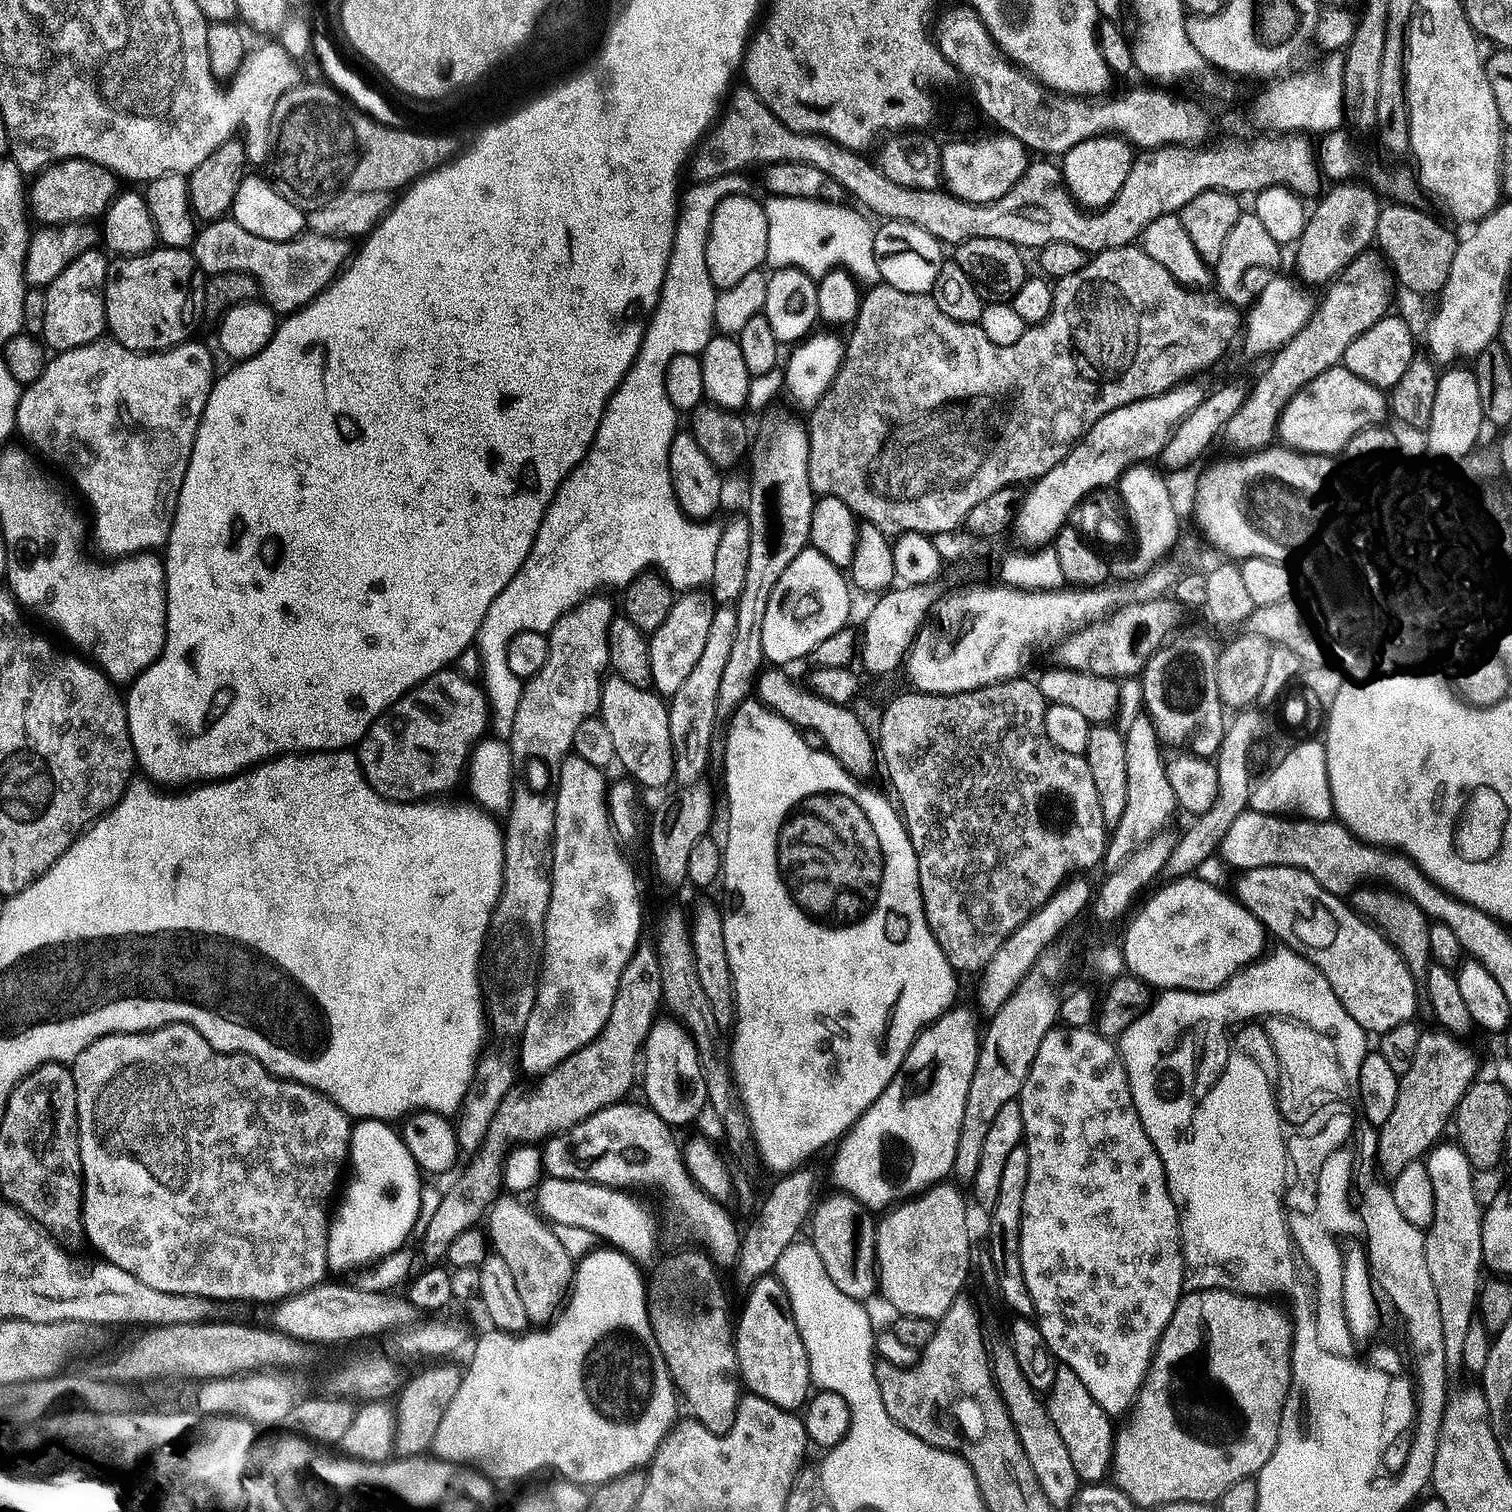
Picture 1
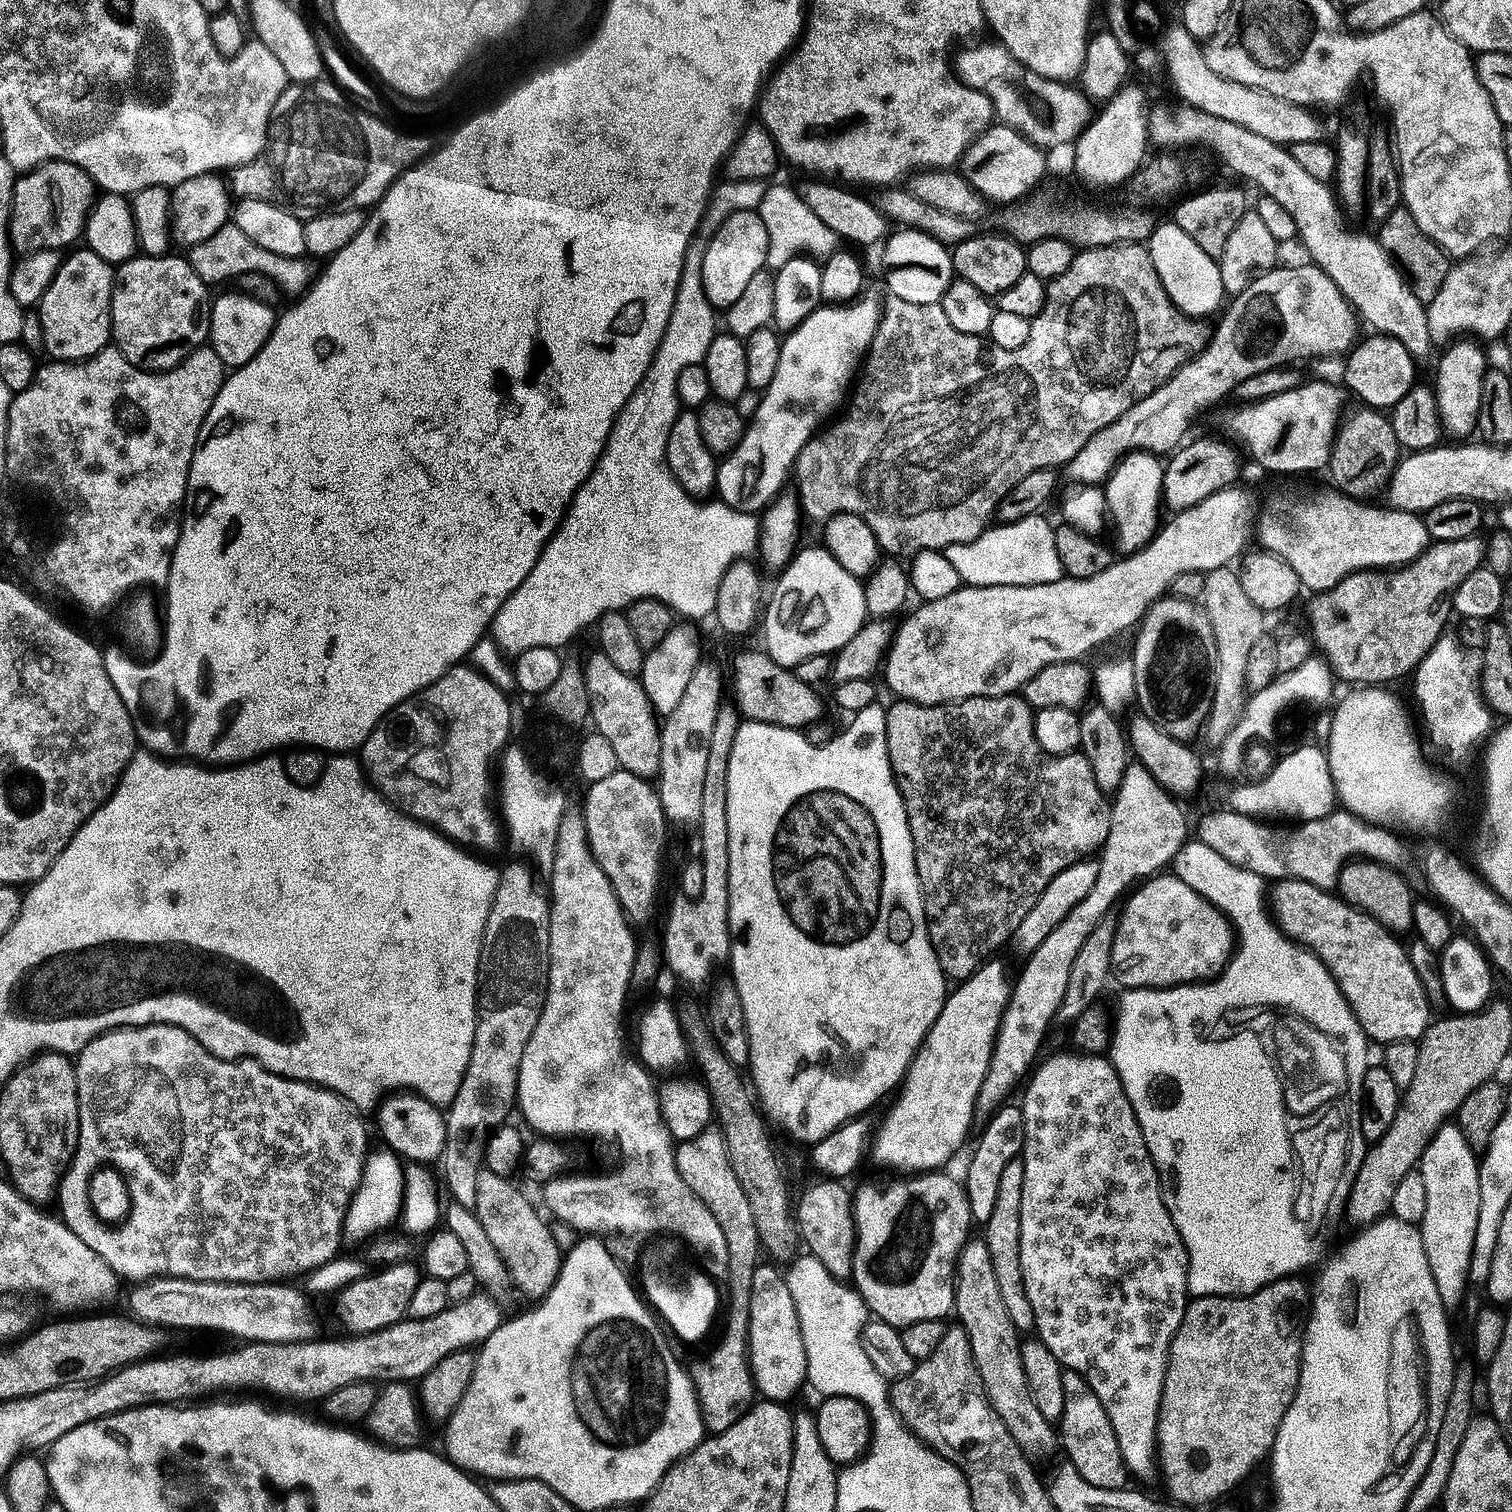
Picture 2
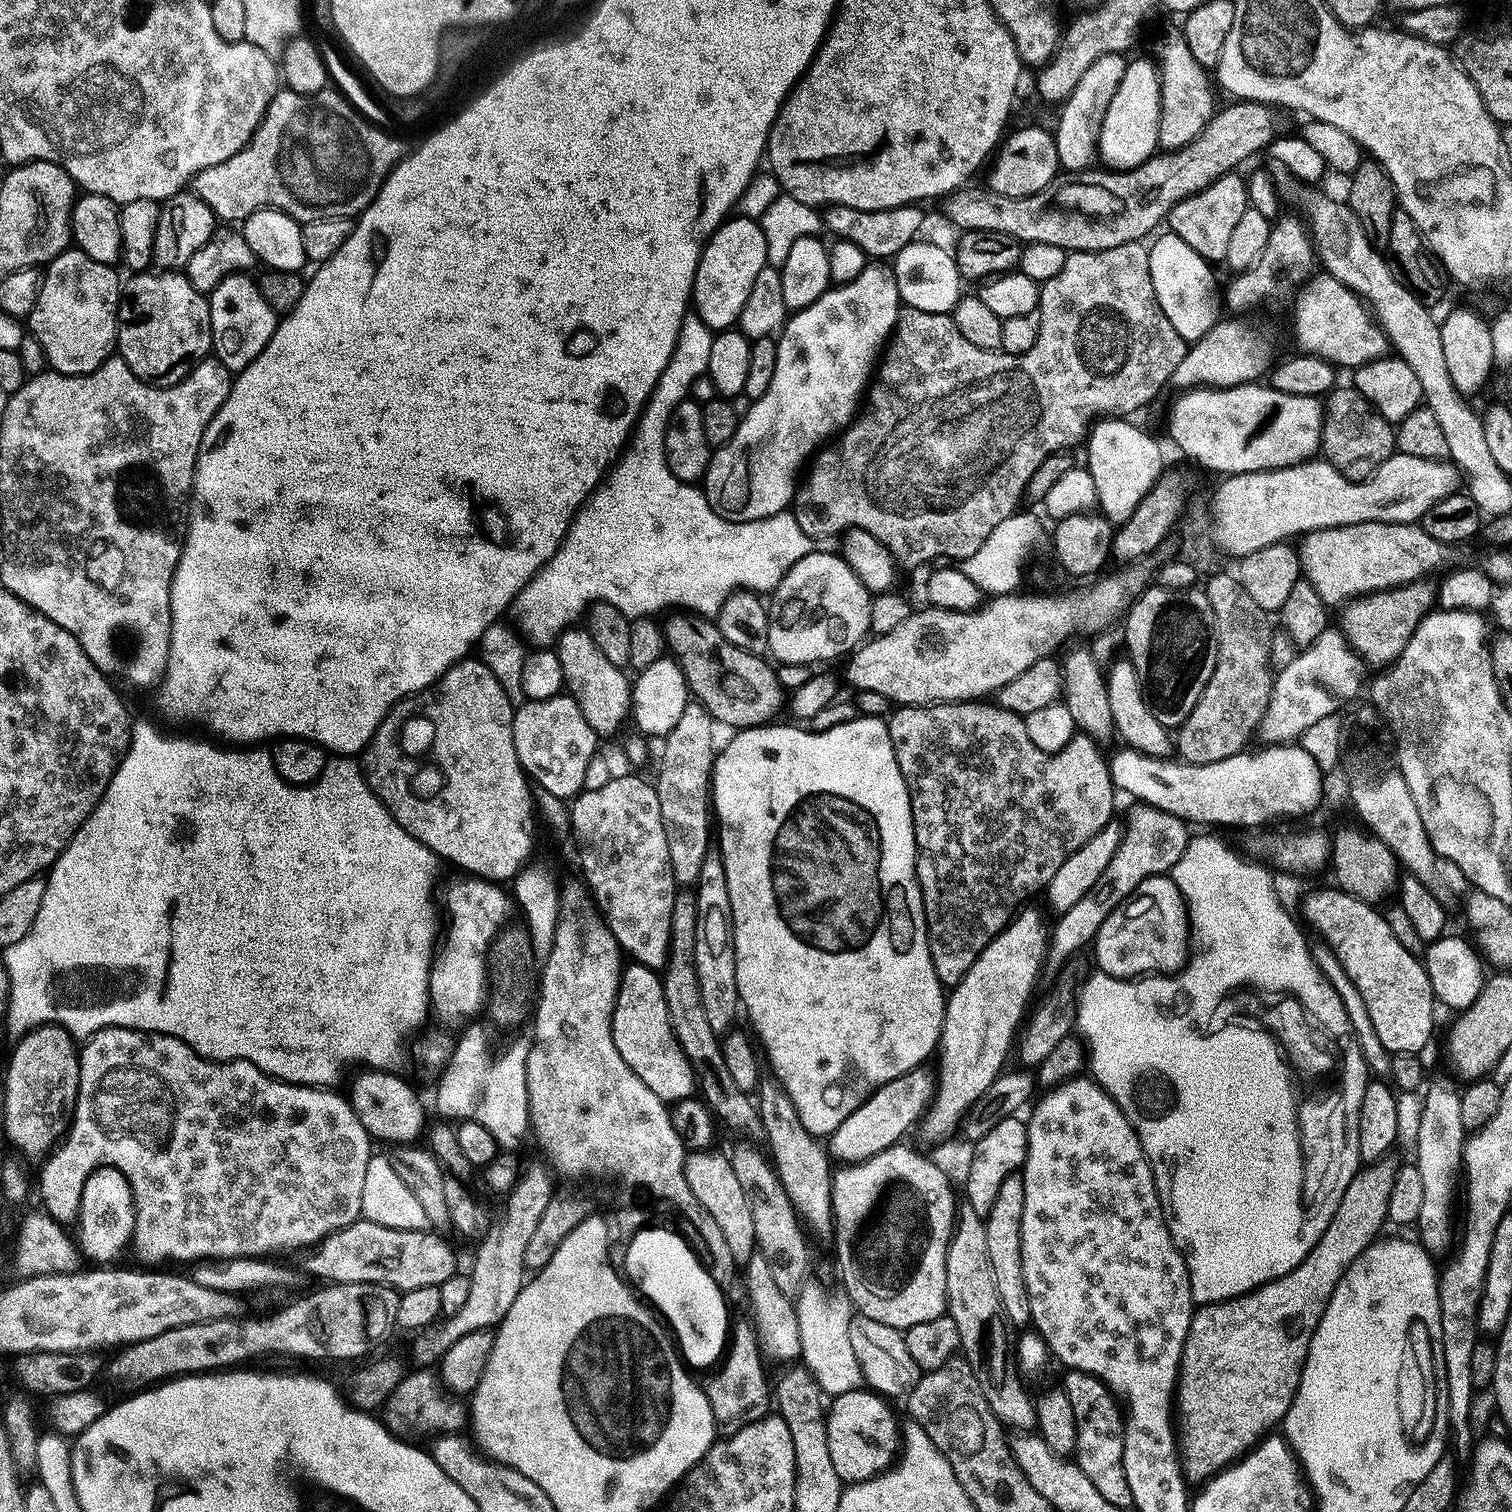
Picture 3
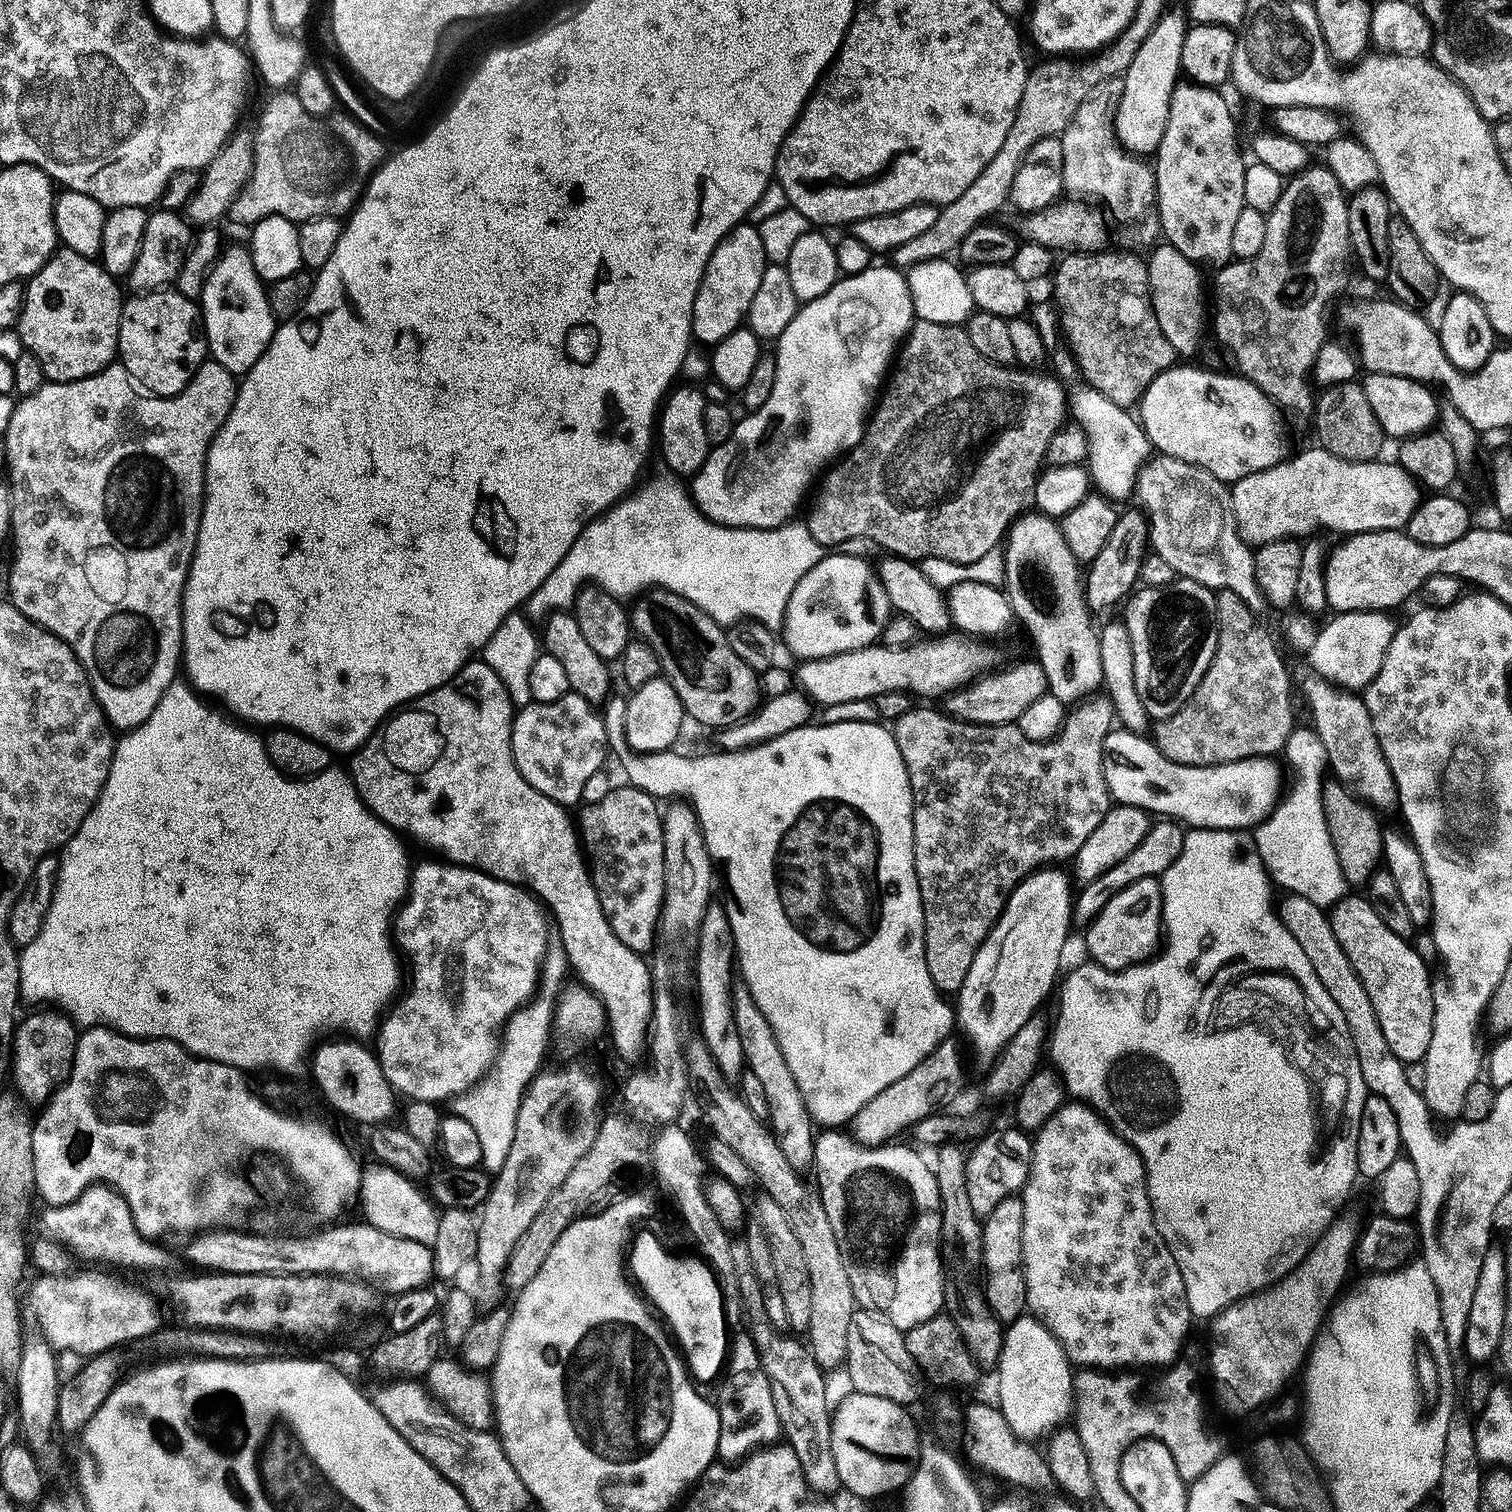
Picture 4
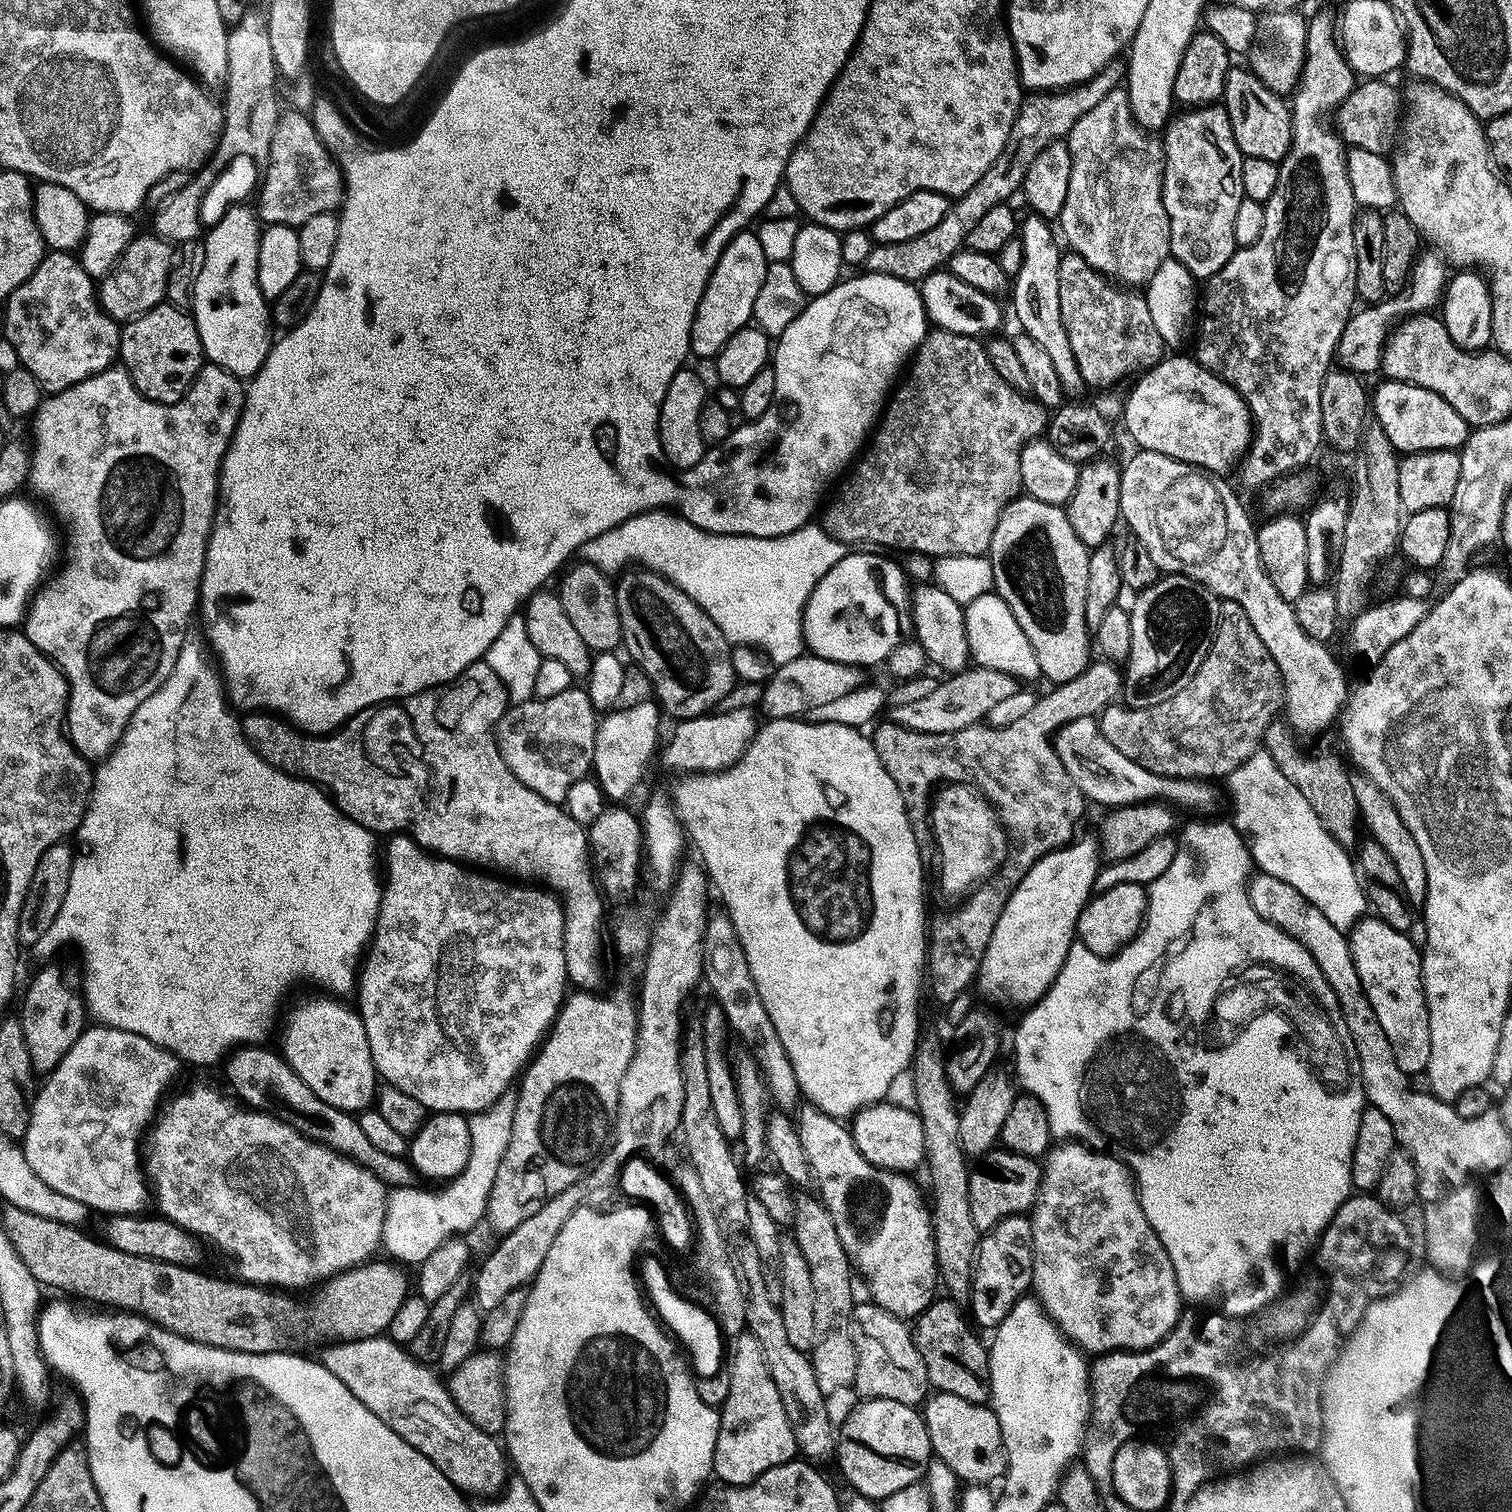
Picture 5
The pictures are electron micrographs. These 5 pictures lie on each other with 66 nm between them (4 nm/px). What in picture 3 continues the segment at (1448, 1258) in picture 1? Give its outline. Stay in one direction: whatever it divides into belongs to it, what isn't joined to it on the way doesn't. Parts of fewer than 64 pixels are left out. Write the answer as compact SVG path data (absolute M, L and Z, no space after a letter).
M1436 1080L1430 1087L1427 1089L1428 1097L1424 1100L1424 1117L1420 1120L1420 1137L1416 1140L1416 1160L1415 1163L1418 1165L1420 1169L1420 1173L1422 1174L1422 1183L1424 1185L1424 1189L1426 1189L1426 1198L1422 1205L1422 1214L1420 1215L1420 1222L1418 1225L1418 1231L1420 1231L1420 1236L1418 1235L1419 1243L1423 1244L1425 1250L1427 1252L1431 1252L1433 1257L1440 1258L1440 1255L1443 1252L1451 1253L1454 1248L1454 1240L1452 1244L1452 1211L1456 1208L1456 1179L1459 1181L1462 1176L1462 1169L1464 1166L1464 1145L1466 1143L1466 1129L1464 1127L1464 1123L1462 1122L1462 1102L1460 1101L1462 1092L1458 1087L1455 1088L1454 1085L1451 1084L1448 1080Z

